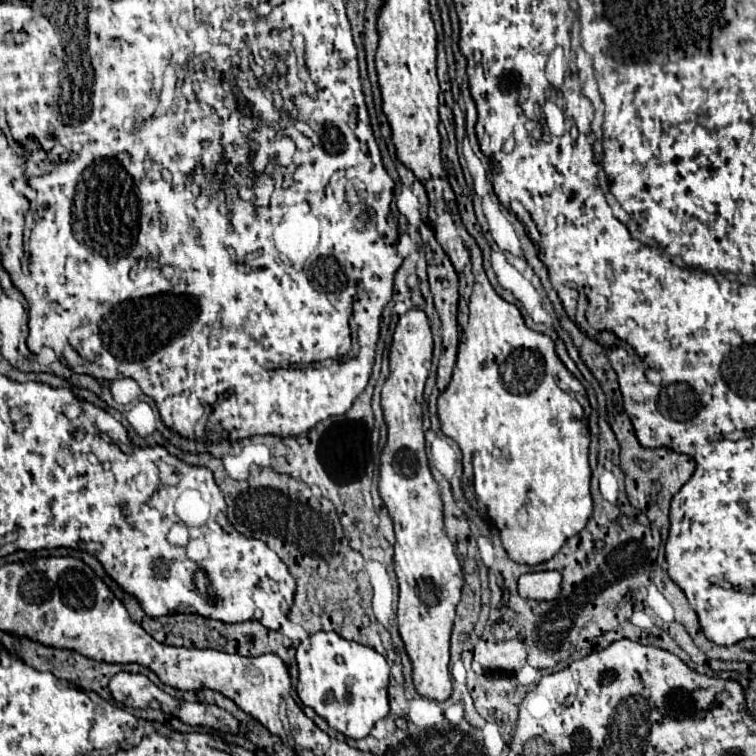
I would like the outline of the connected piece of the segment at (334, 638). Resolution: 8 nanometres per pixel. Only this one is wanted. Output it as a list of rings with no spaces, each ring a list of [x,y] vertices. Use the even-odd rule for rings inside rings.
[[[317,632],[299,646],[297,666],[297,694],[301,702],[313,708],[331,728],[345,734],[347,738],[365,738],[375,722],[389,714],[389,666],[375,650],[357,642],[347,642],[335,632]]]

